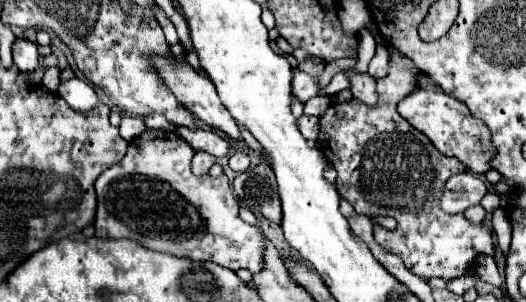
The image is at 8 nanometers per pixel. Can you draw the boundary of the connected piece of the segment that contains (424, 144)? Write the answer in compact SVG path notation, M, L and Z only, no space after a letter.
M392 54L390 56L390 68L388 76L382 80L376 80L376 92L378 102L374 106L368 106L360 100L350 100L342 104L330 104L328 110L320 116L320 134L318 134L318 148L326 156L326 160L336 168L338 178L336 186L340 190L340 196L348 200L358 214L364 216L392 216L398 222L396 230L386 230L378 226L378 232L374 232L376 242L388 250L390 254L396 254L404 260L404 266L408 266L410 272L416 276L430 280L430 278L442 278L452 280L462 276L466 270L472 268L474 258L478 254L494 254L494 242L492 234L486 226L472 226L462 214L446 214L440 208L440 196L444 182L466 170L466 166L458 158L448 158L440 154L434 144L416 130L408 120L404 120L396 106L400 100L410 96L418 88L418 68L410 62L404 54Z

